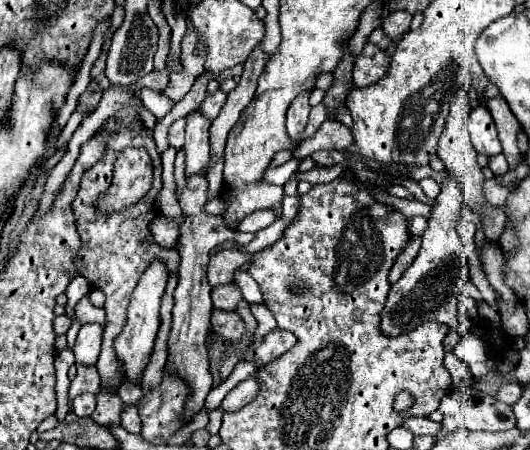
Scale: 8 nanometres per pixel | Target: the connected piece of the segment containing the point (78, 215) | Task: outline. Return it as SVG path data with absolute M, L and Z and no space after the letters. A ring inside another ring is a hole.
M109 119L103 127L109 127L109 129L117 129L117 133L111 133L107 137L107 153L103 155L103 159L91 169L85 173L85 183L81 185L75 201L73 201L73 213L75 213L75 219L77 219L77 231L83 239L83 249L79 251L79 255L83 257L83 269L81 269L81 275L87 277L87 281L95 287L95 289L101 289L107 297L105 301L105 311L107 311L107 325L105 325L105 333L103 333L103 345L101 345L101 353L99 353L99 361L97 361L97 371L101 375L101 385L105 385L107 389L115 391L117 385L121 383L121 373L119 373L119 359L113 351L113 339L115 335L123 329L125 325L125 319L127 319L127 305L129 305L129 299L131 299L131 293L141 277L141 273L145 271L145 267L155 259L159 257L161 261L167 263L169 271L175 271L177 265L179 265L179 253L175 249L163 249L159 247L147 225L151 223L151 219L155 217L155 197L157 193L161 191L161 157L157 155L157 149L155 149L155 141L153 141L153 135L151 135L151 129L149 131L129 131L129 129L123 129L121 125L117 125L113 119ZM129 145L135 145L135 147L143 147L147 149L151 161L153 161L153 187L149 189L147 197L143 197L139 203L127 207L127 209L121 209L121 211L99 211L97 209L97 201L99 197L109 189L111 186L111 177L113 177L113 165L115 165L115 157L119 155L119 151L123 151L125 147Z

